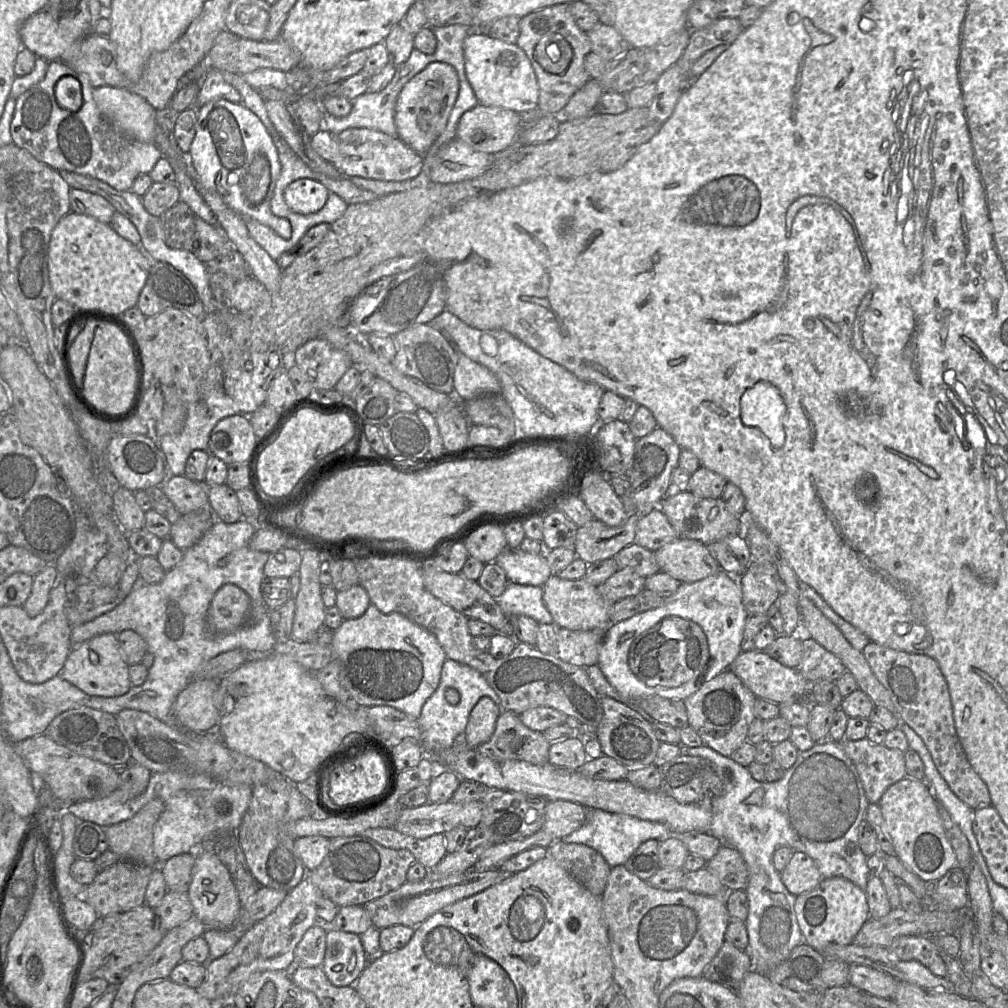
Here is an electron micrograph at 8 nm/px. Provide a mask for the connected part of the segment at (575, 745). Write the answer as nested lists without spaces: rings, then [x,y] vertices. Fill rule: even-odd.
[[[570,737],[551,743],[549,762],[576,770],[589,758],[590,745],[582,737]]]

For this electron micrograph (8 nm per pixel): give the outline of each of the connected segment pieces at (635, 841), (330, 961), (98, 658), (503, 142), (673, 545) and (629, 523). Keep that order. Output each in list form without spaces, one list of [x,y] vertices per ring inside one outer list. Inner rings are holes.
[[[587,808],[585,823],[576,831],[561,838],[565,843],[589,846],[599,852],[611,868],[623,865],[634,851],[649,839],[665,839],[671,834],[669,828],[659,822],[642,820],[633,816]]]
[[[328,927],[322,969],[336,987],[352,986],[369,962],[360,936]]]
[[[105,633],[79,645],[74,645],[60,676],[88,695],[116,697],[126,694],[132,687],[129,666],[120,649],[117,635]]]
[[[478,103],[461,116],[456,138],[476,151],[497,153],[516,140],[522,127],[521,114],[506,108]]]
[[[677,538],[654,551],[660,572],[667,573],[681,583],[693,583],[721,570],[708,545]]]
[[[634,514],[616,527],[594,519],[578,527],[574,550],[578,558],[591,564],[613,558],[620,550],[634,543],[636,527],[642,514]]]

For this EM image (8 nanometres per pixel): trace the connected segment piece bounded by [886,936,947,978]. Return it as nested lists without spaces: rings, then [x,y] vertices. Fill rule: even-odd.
[[[901,936],[888,947],[888,951],[902,961],[918,961],[940,978],[946,978],[947,969],[934,938],[928,936]]]

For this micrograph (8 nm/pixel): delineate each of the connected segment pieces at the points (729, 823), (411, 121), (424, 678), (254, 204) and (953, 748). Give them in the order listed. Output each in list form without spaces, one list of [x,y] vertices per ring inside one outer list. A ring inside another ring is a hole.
[[[824,740],[807,751],[799,751],[795,763],[786,771],[785,776],[775,782],[758,782],[747,767],[706,745],[688,747],[685,749],[685,754],[708,759],[713,765],[714,772],[723,781],[724,795],[714,799],[703,797],[698,804],[713,813],[708,833],[737,849],[748,866],[749,884],[746,892],[749,899],[749,913],[745,920],[748,946],[744,951],[747,951],[751,957],[752,970],[765,973],[787,959],[791,951],[803,942],[794,908],[797,896],[788,891],[780,873],[773,865],[773,855],[778,847],[788,846],[795,852],[808,854],[815,861],[824,879],[840,876],[866,891],[872,872],[868,866],[868,857],[859,845],[858,830],[861,822],[866,819],[870,803],[862,781],[841,743],[833,740]]]
[[[433,62],[415,75],[402,89],[395,109],[398,138],[418,154],[424,155],[443,133],[459,93],[459,78],[453,66]]]
[[[371,604],[359,618],[344,619],[334,630],[331,642],[333,658],[340,664],[340,682],[362,706],[390,706],[418,719],[427,699],[437,689],[447,656],[437,638],[400,613],[382,613]]]
[[[218,99],[197,108],[195,137],[188,152],[188,159],[203,186],[218,192],[233,211],[245,219],[254,219],[270,227],[284,239],[291,237],[290,222],[275,216],[270,209],[275,185],[281,172],[277,148],[261,120],[243,104]]]
[[[870,641],[862,650],[872,672],[889,692],[901,723],[907,724],[921,737],[928,748],[936,769],[945,779],[953,793],[973,810],[992,805],[986,783],[969,763],[956,732],[953,706],[947,681],[937,662],[930,656],[895,650]]]

